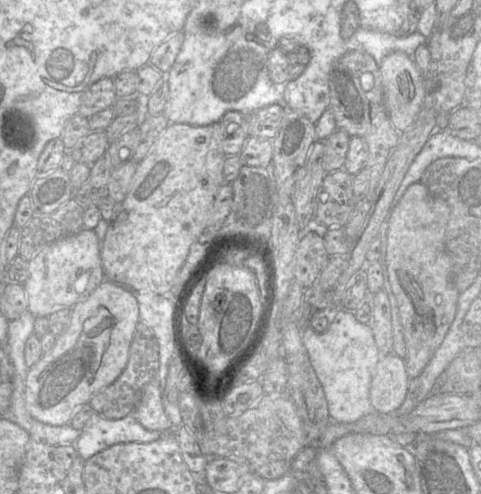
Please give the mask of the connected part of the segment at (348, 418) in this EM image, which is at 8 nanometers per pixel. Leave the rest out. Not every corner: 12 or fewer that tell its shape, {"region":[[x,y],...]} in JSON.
{"region":[[339,309],[302,330],[333,422],[374,412],[382,355],[368,324]]}

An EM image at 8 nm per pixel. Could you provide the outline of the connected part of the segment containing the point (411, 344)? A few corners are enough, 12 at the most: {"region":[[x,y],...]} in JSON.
{"region":[[416,182],[388,224],[386,264],[410,379],[460,292],[449,205]]}

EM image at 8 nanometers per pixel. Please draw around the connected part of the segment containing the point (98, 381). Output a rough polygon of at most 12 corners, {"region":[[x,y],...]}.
{"region":[[104,279],[28,369],[25,407],[52,426],[112,384],[139,322]]}

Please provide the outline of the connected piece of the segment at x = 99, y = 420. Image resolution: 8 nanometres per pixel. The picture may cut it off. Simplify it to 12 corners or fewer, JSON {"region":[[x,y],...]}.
{"region":[[93,411],[74,446],[85,461],[120,443],[150,443],[163,433],[129,414]]}

